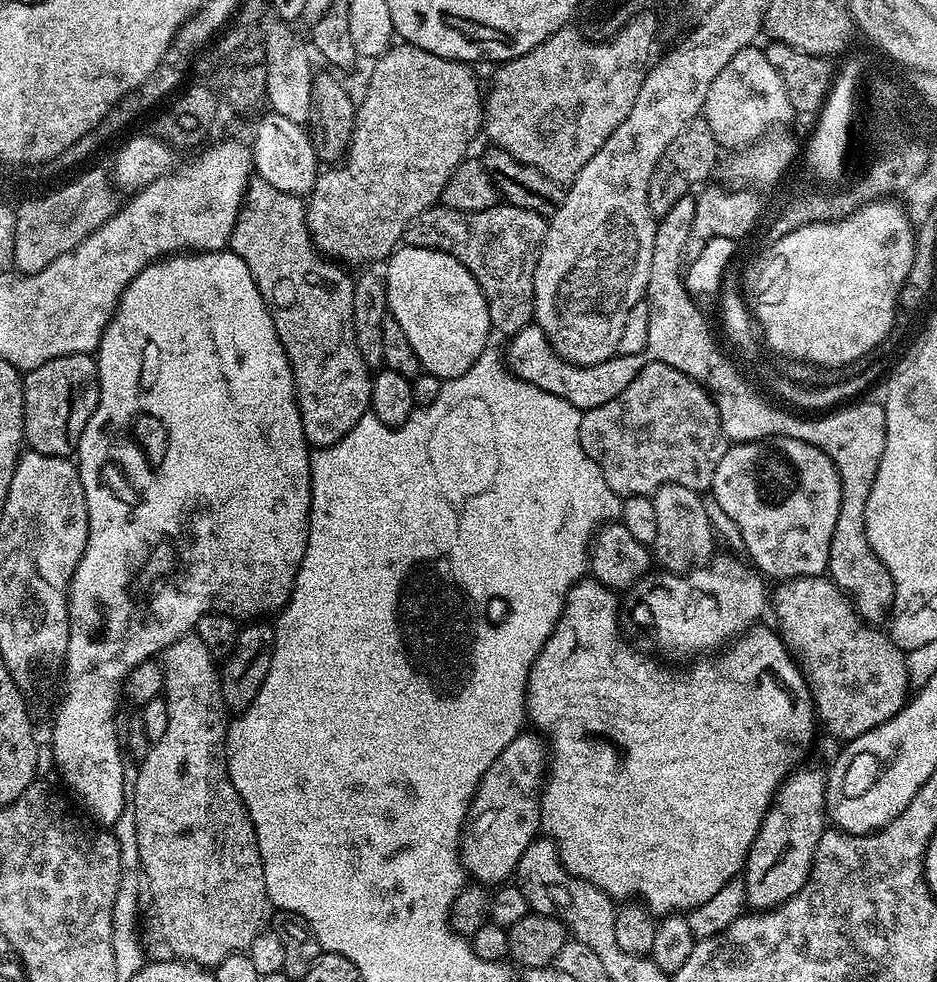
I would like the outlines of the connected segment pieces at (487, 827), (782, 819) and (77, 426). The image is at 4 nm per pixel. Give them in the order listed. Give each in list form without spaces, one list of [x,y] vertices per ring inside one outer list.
[[[521,731],[520,735],[514,738],[514,742],[510,742],[510,746],[506,746],[506,750],[502,750],[502,754],[494,758],[494,762],[490,762],[490,770],[486,770],[476,793],[472,795],[468,819],[464,821],[464,828],[460,831],[460,864],[473,881],[485,886],[505,883],[515,873],[518,858],[522,858],[522,850],[526,850],[526,846],[530,846],[530,842],[537,839],[541,831],[540,793],[550,752],[545,741],[535,731],[528,731]]]
[[[797,767],[788,773],[776,791],[775,798],[760,823],[758,834],[744,861],[742,879],[744,899],[752,910],[771,910],[786,902],[812,875],[814,850],[826,827],[826,801],[824,790],[828,787],[825,769]]]
[[[87,352],[42,362],[24,376],[24,439],[33,452],[71,457],[80,447],[82,430],[94,414],[100,397],[95,359]]]

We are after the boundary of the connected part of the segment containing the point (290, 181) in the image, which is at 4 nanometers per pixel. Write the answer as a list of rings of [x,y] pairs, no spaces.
[[[271,110],[264,113],[265,116],[257,122],[256,129],[252,132],[252,140],[250,139],[255,175],[270,182],[274,190],[282,190],[286,194],[301,198],[307,197],[316,184],[318,161],[305,125],[290,122],[290,118],[282,118],[282,114]]]

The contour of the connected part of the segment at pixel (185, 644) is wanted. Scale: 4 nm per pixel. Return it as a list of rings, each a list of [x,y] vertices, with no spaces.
[[[189,634],[178,638],[178,642],[174,642],[169,648],[164,649],[162,653],[162,663],[164,666],[164,690],[163,697],[168,701],[168,709],[170,710],[170,723],[166,725],[166,734],[162,734],[162,738],[155,741],[149,748],[148,753],[145,754],[144,758],[139,761],[138,776],[137,776],[137,788],[134,790],[134,817],[137,823],[138,832],[138,852],[141,854],[141,866],[143,868],[143,879],[146,881],[146,892],[147,895],[152,895],[152,900],[156,903],[156,920],[160,923],[160,932],[164,935],[164,940],[168,943],[168,948],[173,957],[181,960],[187,960],[193,964],[199,964],[201,966],[215,966],[222,962],[222,958],[226,958],[230,954],[235,952],[247,953],[250,942],[254,942],[254,938],[258,933],[262,931],[266,924],[266,916],[264,920],[264,908],[269,907],[268,895],[266,894],[266,878],[264,877],[264,867],[262,866],[262,854],[258,850],[258,838],[256,837],[256,828],[252,825],[252,819],[250,814],[246,810],[246,806],[242,802],[240,792],[234,790],[232,780],[228,776],[228,758],[226,755],[226,737],[228,734],[228,725],[230,723],[229,717],[226,715],[226,709],[224,707],[224,696],[220,692],[220,678],[218,675],[218,664],[217,661],[210,654],[210,650],[206,650],[206,642],[202,642],[202,638],[195,634]]]

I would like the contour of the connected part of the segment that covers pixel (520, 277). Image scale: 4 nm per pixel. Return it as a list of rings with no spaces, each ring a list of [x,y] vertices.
[[[497,202],[490,210],[463,212],[443,206],[428,208],[406,226],[403,243],[410,248],[433,248],[450,254],[478,282],[486,298],[493,329],[504,338],[533,323],[534,270],[540,247],[548,233],[548,220],[534,210],[522,210],[507,202]]]

